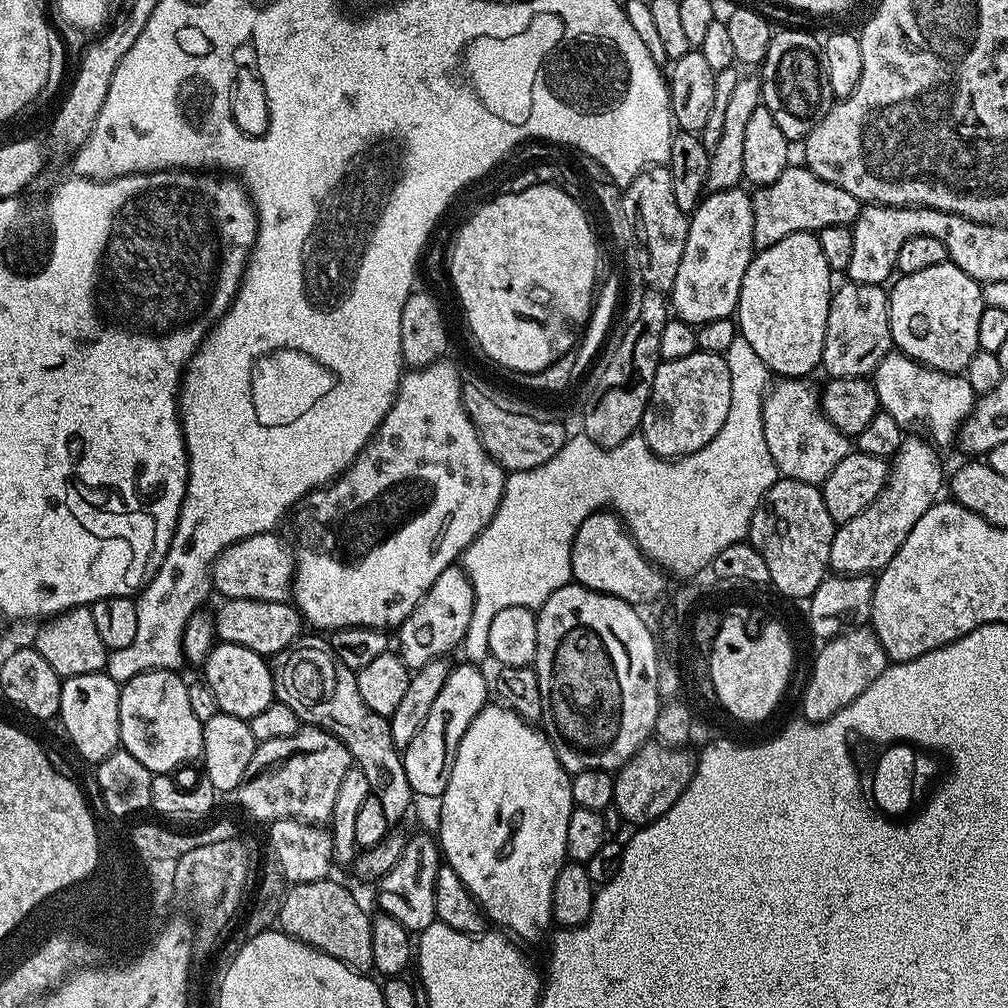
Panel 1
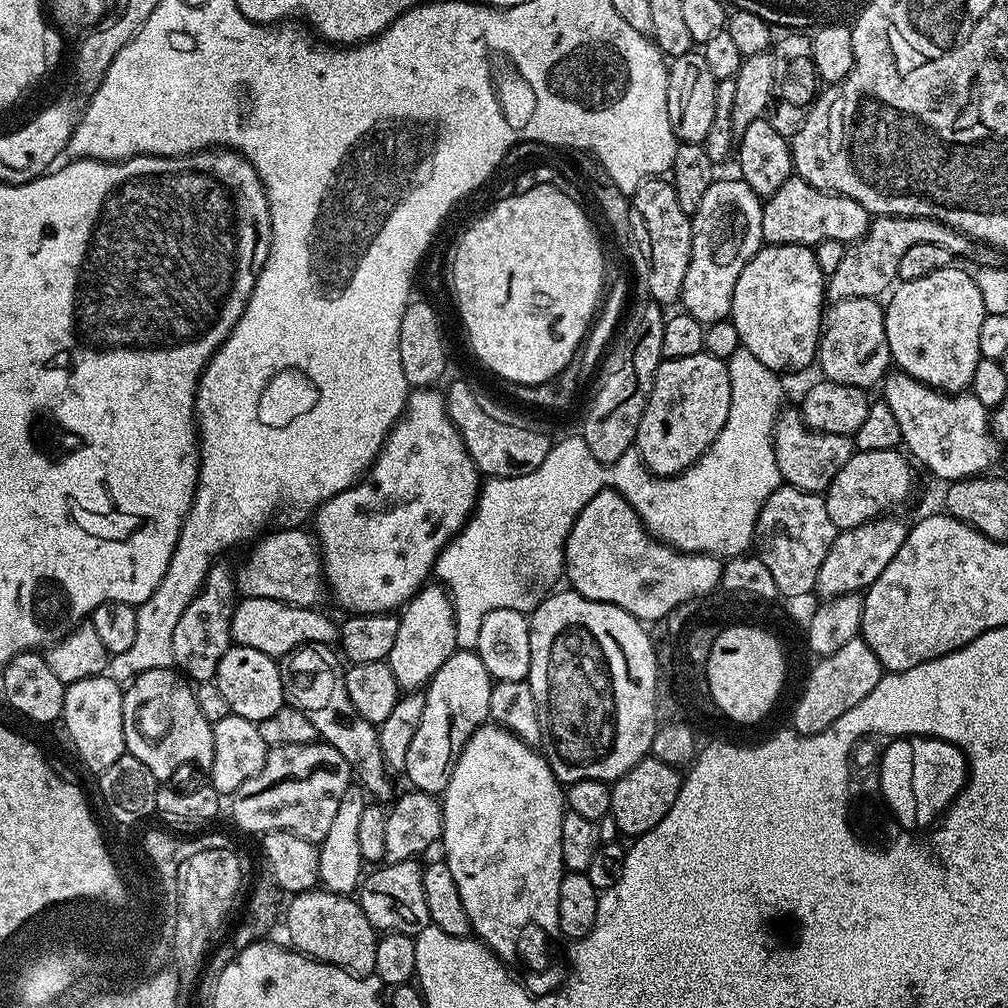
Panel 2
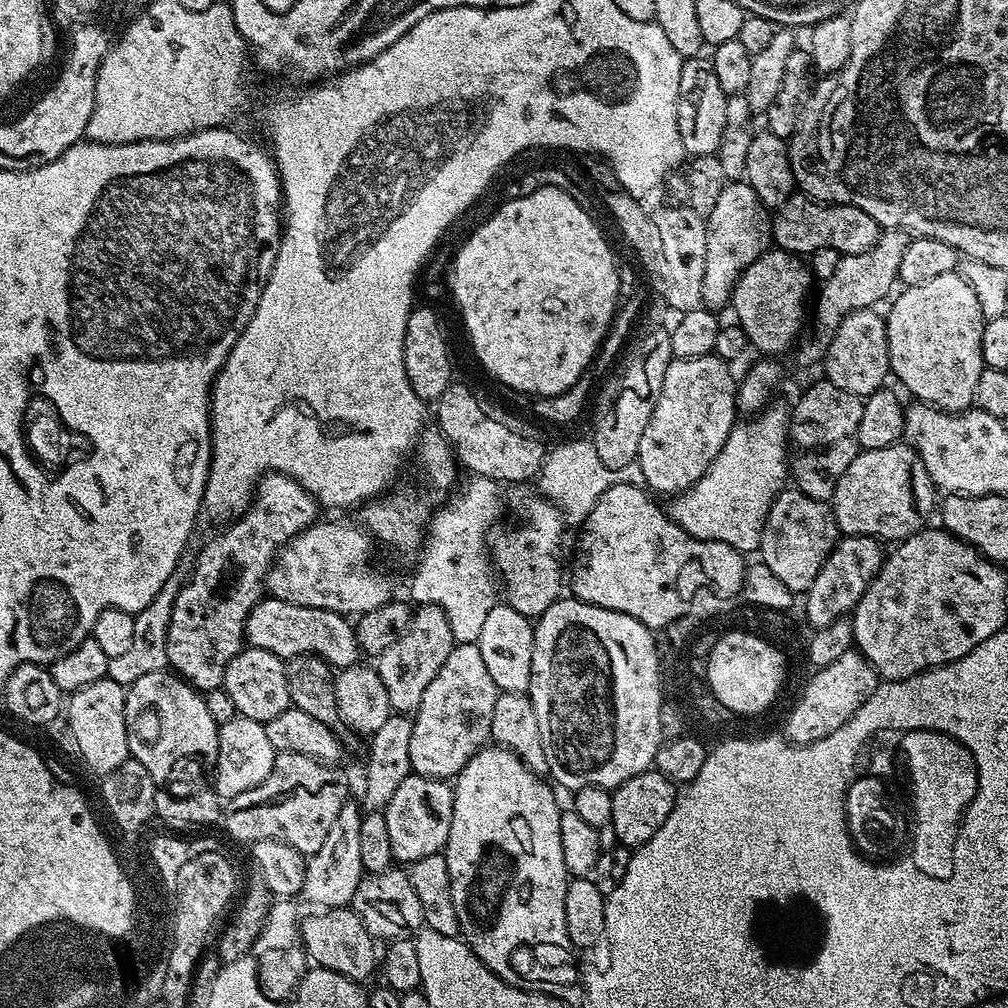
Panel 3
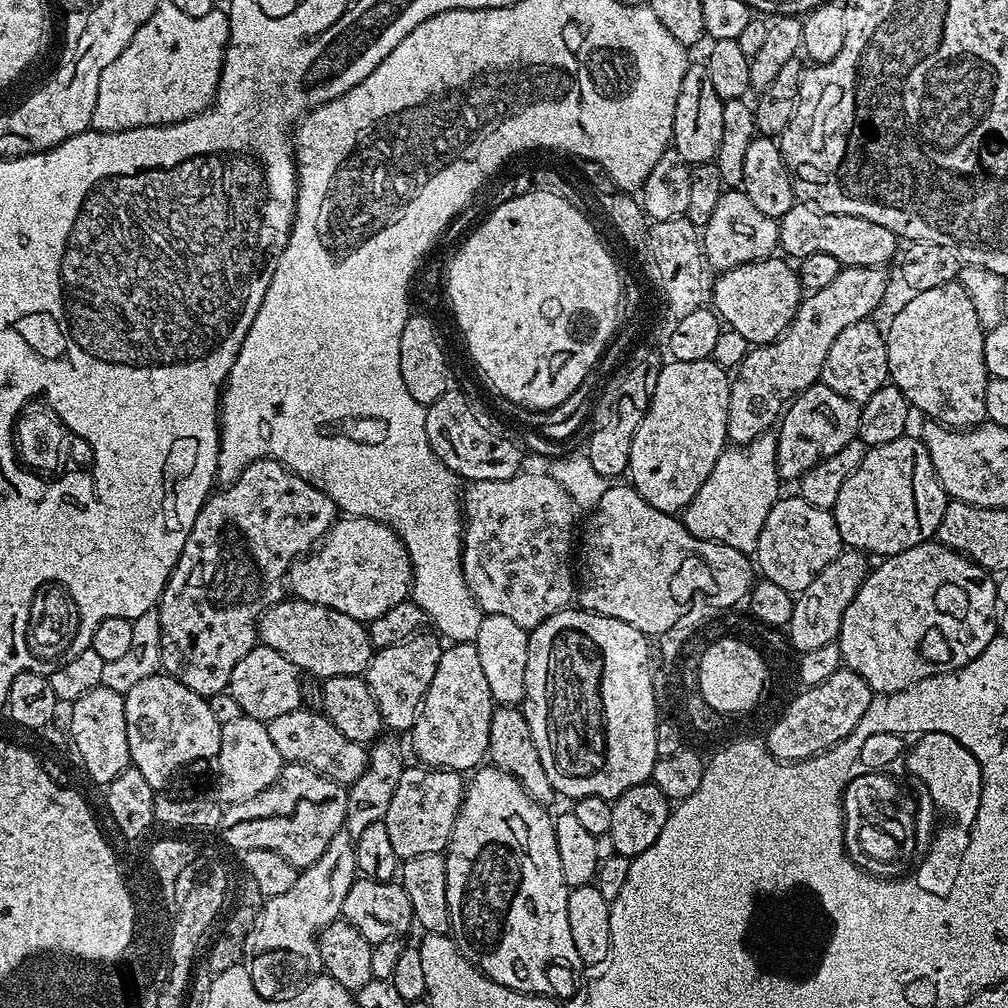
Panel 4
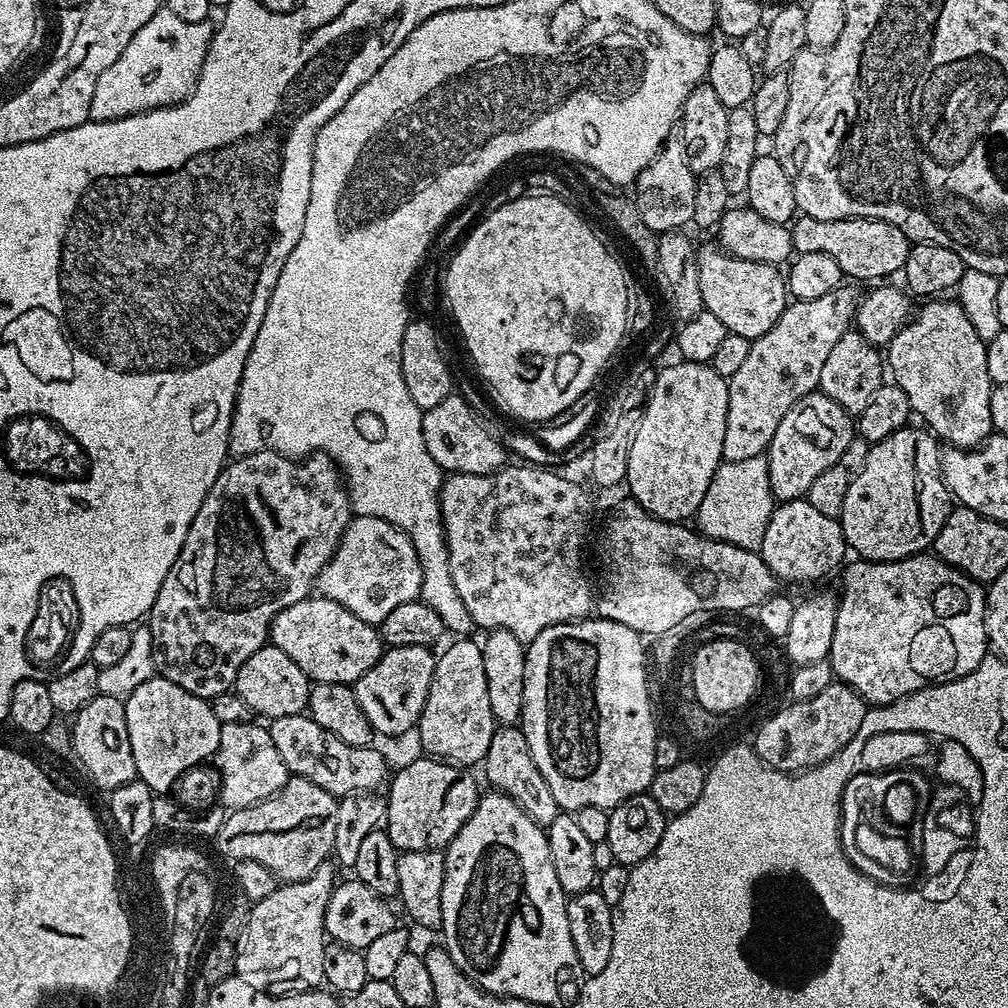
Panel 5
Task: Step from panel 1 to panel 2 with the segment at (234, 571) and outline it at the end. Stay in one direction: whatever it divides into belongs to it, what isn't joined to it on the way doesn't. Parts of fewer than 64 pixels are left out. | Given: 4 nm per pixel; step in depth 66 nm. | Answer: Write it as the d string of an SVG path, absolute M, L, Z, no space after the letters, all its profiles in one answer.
M288 528L285 532L272 532L252 548L244 565L234 572L236 590L241 597L274 598L283 604L296 604L300 608L319 605L320 595L325 595L326 581L322 575L320 549L311 531Z

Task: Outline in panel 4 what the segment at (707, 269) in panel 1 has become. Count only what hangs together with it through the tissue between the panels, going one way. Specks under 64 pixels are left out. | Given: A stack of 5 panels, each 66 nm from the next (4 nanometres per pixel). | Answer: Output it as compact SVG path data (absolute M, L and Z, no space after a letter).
M726 190L718 198L718 206L714 206L714 214L710 214L710 222L702 230L702 251L704 253L704 258L709 269L713 268L713 273L719 274L721 272L729 272L731 268L737 268L743 264L753 264L756 260L766 260L769 259L777 251L780 242L780 225L777 220L770 218L766 214L762 214L762 210L756 209L754 202L750 202L748 193L743 190Z

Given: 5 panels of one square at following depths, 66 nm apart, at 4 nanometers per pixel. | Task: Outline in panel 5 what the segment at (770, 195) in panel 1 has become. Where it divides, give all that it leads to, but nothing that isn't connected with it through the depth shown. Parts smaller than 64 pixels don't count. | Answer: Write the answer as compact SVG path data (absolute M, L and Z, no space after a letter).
M801 215L791 225L791 229L792 246L797 253L830 254L830 258L834 258L834 262L838 262L838 266L842 266L845 277L852 279L853 276L856 280L876 280L872 282L880 282L883 281L880 280L883 276L892 276L895 272L897 275L904 267L910 247L908 236L902 234L902 230L898 230L898 226L881 220L869 220L862 216L853 216L846 220L819 220L818 218Z

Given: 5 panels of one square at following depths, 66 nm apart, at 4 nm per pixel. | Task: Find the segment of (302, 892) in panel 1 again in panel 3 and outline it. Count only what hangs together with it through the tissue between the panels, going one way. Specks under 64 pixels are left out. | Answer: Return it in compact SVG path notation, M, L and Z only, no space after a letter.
M345 906L343 908L329 908L327 910L316 910L313 916L304 916L300 922L300 937L304 939L304 950L308 953L308 959L313 965L330 970L334 974L342 974L347 980L355 980L357 982L364 982L364 979L371 974L372 971L377 971L378 968L378 947L377 941L370 934L370 930L366 930L366 926L362 926L362 918L358 918L358 914L353 912L351 907Z

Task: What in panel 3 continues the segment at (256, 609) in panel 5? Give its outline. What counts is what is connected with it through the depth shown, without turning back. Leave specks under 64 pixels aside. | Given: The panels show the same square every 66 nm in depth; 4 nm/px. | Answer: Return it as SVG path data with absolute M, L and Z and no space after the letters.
M265 472L256 481L252 499L247 508L239 513L231 522L225 523L217 536L212 536L200 548L196 561L192 564L192 573L180 585L176 601L170 614L170 626L166 634L166 654L168 668L181 680L191 684L197 692L203 694L221 687L226 674L226 666L230 658L234 658L245 647L244 627L250 610L266 592L265 580L268 568L276 558L276 553L293 540L300 532L304 532L312 524L317 523L318 505L296 480L289 479L281 472Z

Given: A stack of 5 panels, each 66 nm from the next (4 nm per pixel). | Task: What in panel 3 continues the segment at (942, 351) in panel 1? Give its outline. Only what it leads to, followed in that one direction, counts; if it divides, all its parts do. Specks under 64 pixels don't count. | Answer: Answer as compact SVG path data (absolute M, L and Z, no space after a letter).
M954 271L941 274L931 282L922 282L922 286L907 286L903 291L900 297L897 295L891 301L892 309L886 312L888 367L891 375L897 376L904 383L903 391L908 391L919 403L929 404L942 412L967 412L973 407L978 378L985 367L982 358L982 330L985 319L974 290L970 290L959 271Z

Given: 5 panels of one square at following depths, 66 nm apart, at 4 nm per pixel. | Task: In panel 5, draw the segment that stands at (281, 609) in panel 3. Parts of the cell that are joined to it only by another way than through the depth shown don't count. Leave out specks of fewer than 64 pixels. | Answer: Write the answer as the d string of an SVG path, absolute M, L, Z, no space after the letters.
M319 594L294 602L294 606L286 606L286 610L279 612L272 623L270 642L287 654L308 675L309 681L349 686L355 685L366 670L380 661L386 647L377 625L362 622L346 606L338 606L338 602L330 602L330 598Z

